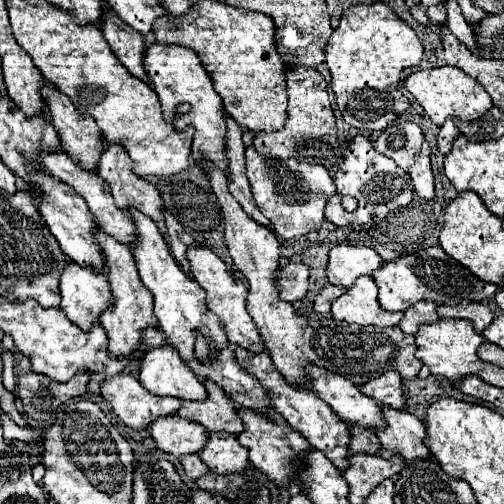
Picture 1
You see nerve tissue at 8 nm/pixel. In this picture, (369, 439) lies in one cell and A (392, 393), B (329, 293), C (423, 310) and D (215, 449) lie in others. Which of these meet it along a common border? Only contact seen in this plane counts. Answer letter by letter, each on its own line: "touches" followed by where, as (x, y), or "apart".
A: apart
B: apart
C: apart
D: apart

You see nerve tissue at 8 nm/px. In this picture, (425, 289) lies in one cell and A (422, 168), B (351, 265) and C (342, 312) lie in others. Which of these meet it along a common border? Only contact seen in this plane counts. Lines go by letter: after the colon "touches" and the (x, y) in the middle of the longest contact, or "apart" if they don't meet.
A: apart
B: touches (378, 269)
C: touches (379, 302)

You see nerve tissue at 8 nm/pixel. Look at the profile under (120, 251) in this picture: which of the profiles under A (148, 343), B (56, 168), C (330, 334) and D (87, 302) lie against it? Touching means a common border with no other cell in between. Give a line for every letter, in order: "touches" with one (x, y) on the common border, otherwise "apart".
A: touches (141, 335)
B: touches (112, 236)
C: apart
D: touches (110, 294)

